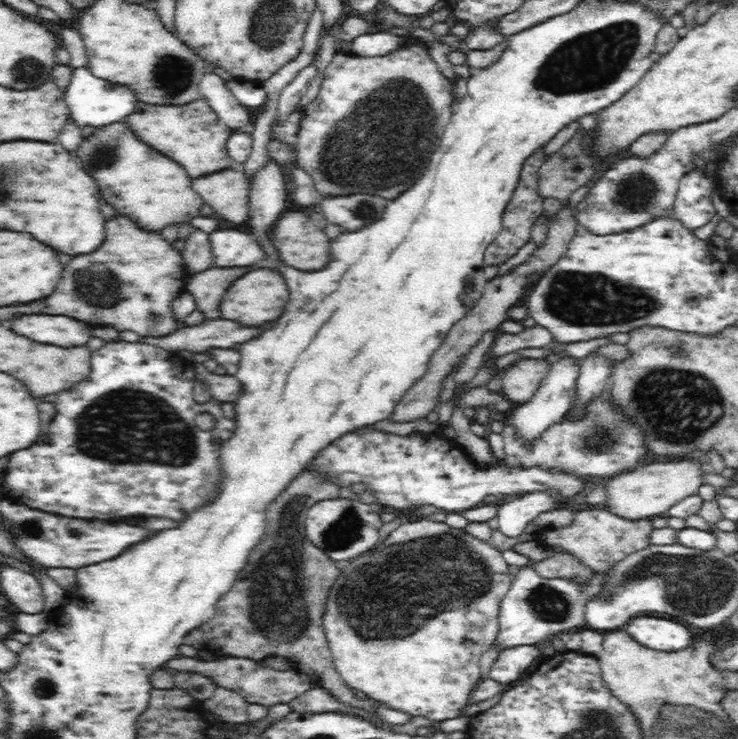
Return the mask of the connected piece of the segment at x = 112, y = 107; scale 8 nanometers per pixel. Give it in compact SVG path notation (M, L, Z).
M87 66L73 69L71 81L63 88L63 97L66 101L71 121L78 128L86 129L90 132L98 128L106 128L110 124L116 124L116 122L122 122L124 116L128 116L133 111L137 102L127 88L94 76Z

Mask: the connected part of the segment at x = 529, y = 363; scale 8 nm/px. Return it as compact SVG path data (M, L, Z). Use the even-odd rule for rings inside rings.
M522 359L504 370L500 392L514 406L530 402L550 370L541 359Z

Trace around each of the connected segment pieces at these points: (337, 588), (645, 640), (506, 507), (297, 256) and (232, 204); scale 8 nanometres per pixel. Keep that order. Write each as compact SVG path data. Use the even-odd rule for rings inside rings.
M414 519L402 522L398 528L388 534L387 538L376 543L370 550L349 561L337 561L336 566L336 580L333 580L326 590L325 607L321 613L321 631L324 632L325 639L329 644L329 651L335 667L340 671L340 675L344 677L346 683L352 688L384 701L394 709L407 712L412 716L425 716L429 719L436 719L438 722L458 717L458 714L467 706L473 687L482 680L479 673L479 656L501 634L500 604L510 592L514 571L514 567L504 559L502 551L491 546L489 541L476 538L458 528L452 528L451 524L446 521Z
M634 618L621 631L642 647L653 651L677 651L688 646L692 640L692 632L686 625L664 618Z
M536 490L524 493L522 498L500 503L498 522L500 531L509 537L516 538L524 534L527 522L536 518L541 512L552 512L558 506L562 495L557 490Z
M284 212L270 228L270 242L276 250L278 260L288 266L302 272L316 272L320 268L326 268L330 262L330 240L324 232L316 228L316 224L304 214L304 212Z
M222 169L218 172L212 172L206 176L198 176L192 180L192 188L198 192L198 196L210 204L219 216L224 218L224 221L240 224L242 220L249 219L249 184L244 173L238 170Z

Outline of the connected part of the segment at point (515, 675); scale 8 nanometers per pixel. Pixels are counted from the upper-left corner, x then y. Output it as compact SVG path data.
M536 645L510 647L510 650L506 650L496 660L496 664L491 666L488 678L500 686L518 680L522 674L529 673L528 668L541 658L540 651L541 646Z

